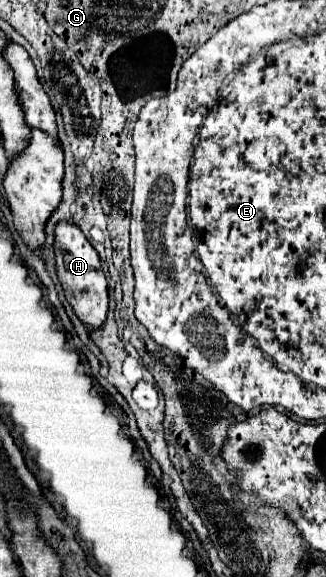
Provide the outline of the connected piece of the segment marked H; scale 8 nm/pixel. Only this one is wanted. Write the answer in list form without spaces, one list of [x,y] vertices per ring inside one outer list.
[[[69,221],[57,223],[53,247],[55,247],[55,259],[57,259],[57,277],[63,285],[65,299],[73,307],[75,315],[87,327],[99,329],[101,323],[105,321],[109,299],[107,299],[107,281],[105,281],[101,261],[99,261],[95,247],[89,243],[89,239],[81,231],[81,227],[77,227],[75,223],[69,223]]]

